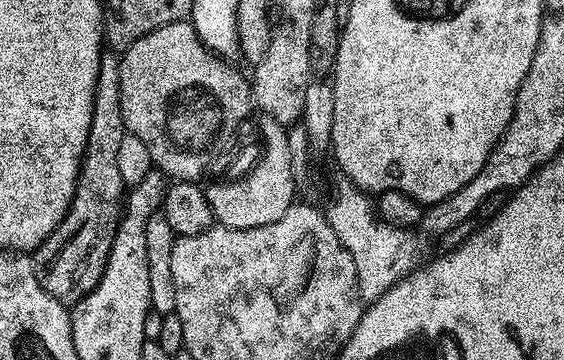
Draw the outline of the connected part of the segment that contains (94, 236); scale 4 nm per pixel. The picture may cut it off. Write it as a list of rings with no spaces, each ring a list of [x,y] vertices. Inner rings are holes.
[[[107,51],[99,61],[93,119],[83,152],[83,163],[79,167],[79,182],[71,200],[71,210],[55,228],[53,235],[49,235],[49,239],[45,239],[45,243],[41,243],[33,253],[37,283],[41,283],[49,295],[68,307],[74,306],[76,301],[97,287],[113,247],[119,216],[123,214],[125,186],[121,170],[117,167],[117,147],[121,147],[125,132],[121,115],[119,58],[118,52]]]

